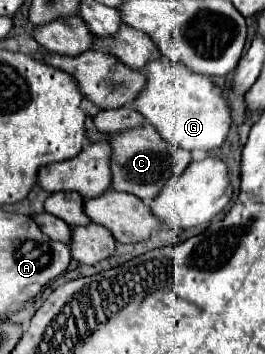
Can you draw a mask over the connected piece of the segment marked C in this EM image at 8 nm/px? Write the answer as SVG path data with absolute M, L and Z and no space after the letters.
M141 124L137 128L111 134L111 150L111 188L117 192L135 194L143 202L155 198L155 194L159 194L159 190L163 190L163 186L175 178L175 174L181 174L191 162L189 152L179 146L171 146L165 138L159 138L151 124Z

